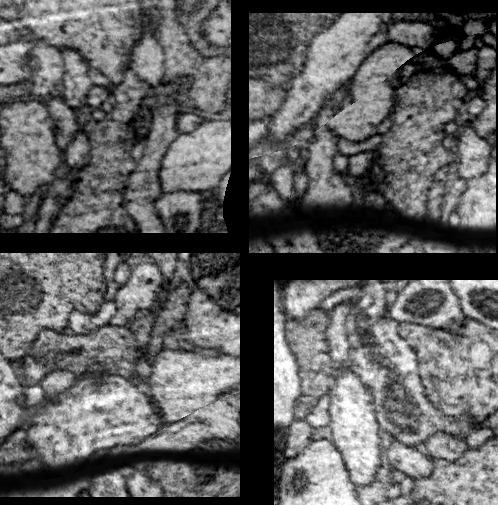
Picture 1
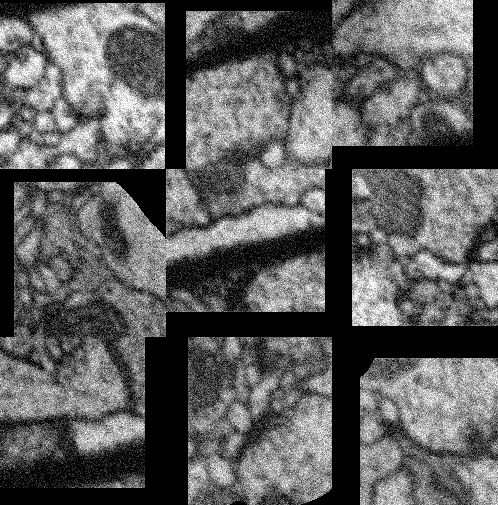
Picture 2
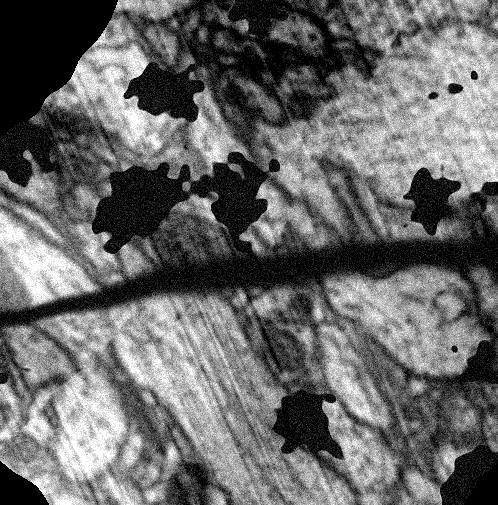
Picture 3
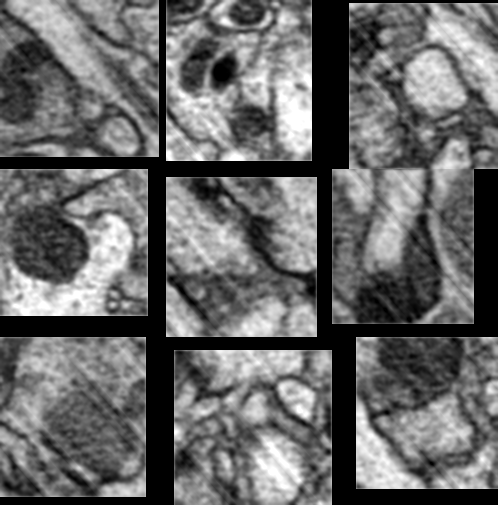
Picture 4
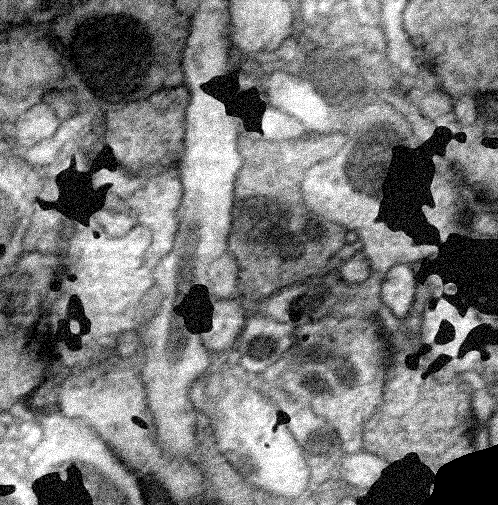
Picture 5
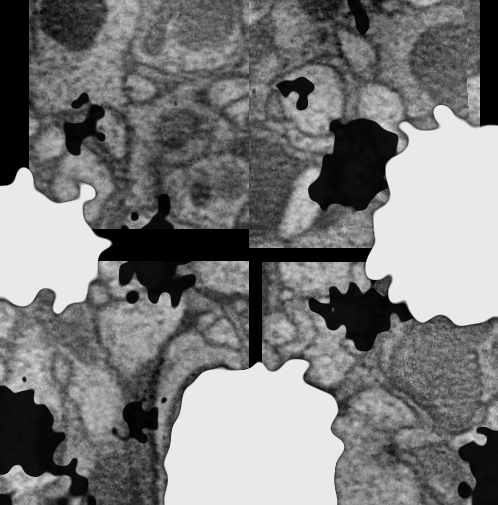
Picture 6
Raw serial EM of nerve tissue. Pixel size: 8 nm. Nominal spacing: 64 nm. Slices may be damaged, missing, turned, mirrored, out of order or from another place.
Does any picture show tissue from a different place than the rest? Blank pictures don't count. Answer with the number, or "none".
3

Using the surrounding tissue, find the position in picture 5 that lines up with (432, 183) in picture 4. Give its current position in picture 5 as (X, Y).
(110, 459)

